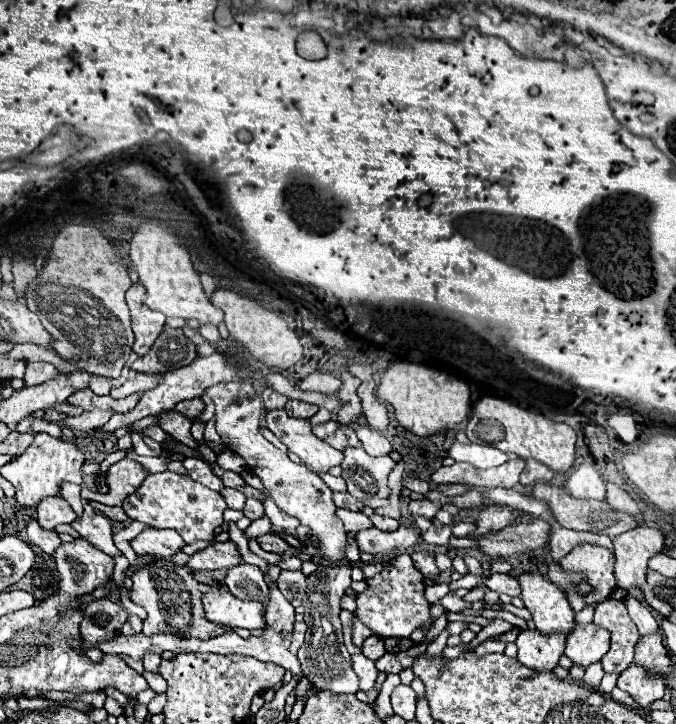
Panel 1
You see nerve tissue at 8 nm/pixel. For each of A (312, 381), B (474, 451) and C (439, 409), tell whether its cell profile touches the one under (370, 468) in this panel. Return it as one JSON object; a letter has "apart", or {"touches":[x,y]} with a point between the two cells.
{"A":"apart","B":"apart","C":"apart"}

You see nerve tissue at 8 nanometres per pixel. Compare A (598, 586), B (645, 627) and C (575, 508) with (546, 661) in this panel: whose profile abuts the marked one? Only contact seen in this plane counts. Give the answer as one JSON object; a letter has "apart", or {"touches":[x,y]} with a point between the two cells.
{"A":"apart","B":"apart","C":"apart"}

